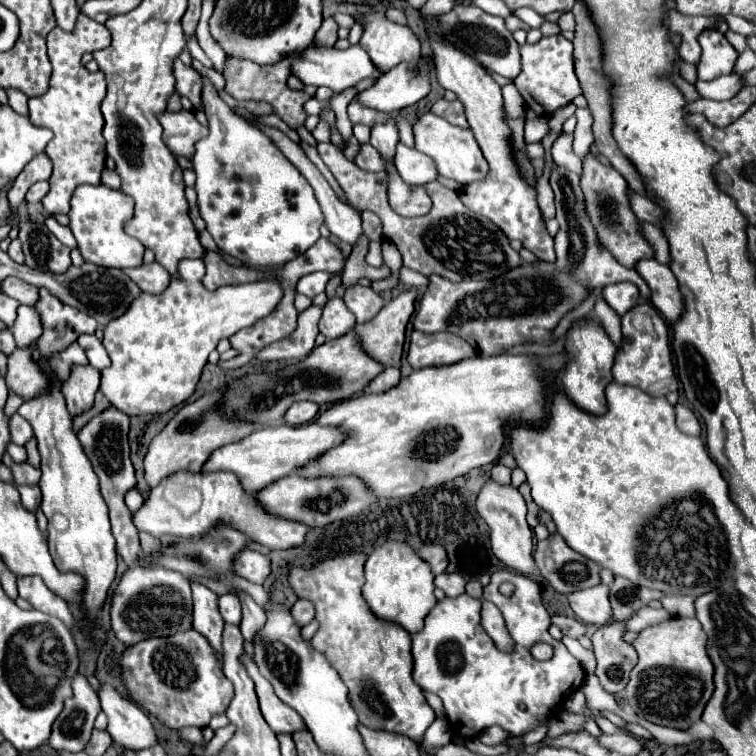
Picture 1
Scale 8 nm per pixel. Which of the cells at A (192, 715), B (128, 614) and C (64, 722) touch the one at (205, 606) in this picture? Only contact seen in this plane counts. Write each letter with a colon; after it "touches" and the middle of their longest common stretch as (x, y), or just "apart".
A: touches (209, 644)
B: touches (192, 605)
C: apart

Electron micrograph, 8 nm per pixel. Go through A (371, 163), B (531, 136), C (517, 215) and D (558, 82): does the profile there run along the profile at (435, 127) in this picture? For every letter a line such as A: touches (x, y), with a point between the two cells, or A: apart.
A: apart
B: apart
C: touches (483, 157)
D: apart

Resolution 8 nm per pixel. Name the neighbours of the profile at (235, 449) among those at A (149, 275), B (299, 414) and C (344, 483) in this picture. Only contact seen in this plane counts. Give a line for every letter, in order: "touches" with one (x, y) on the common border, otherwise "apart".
A: apart
B: touches (297, 425)
C: touches (275, 480)

